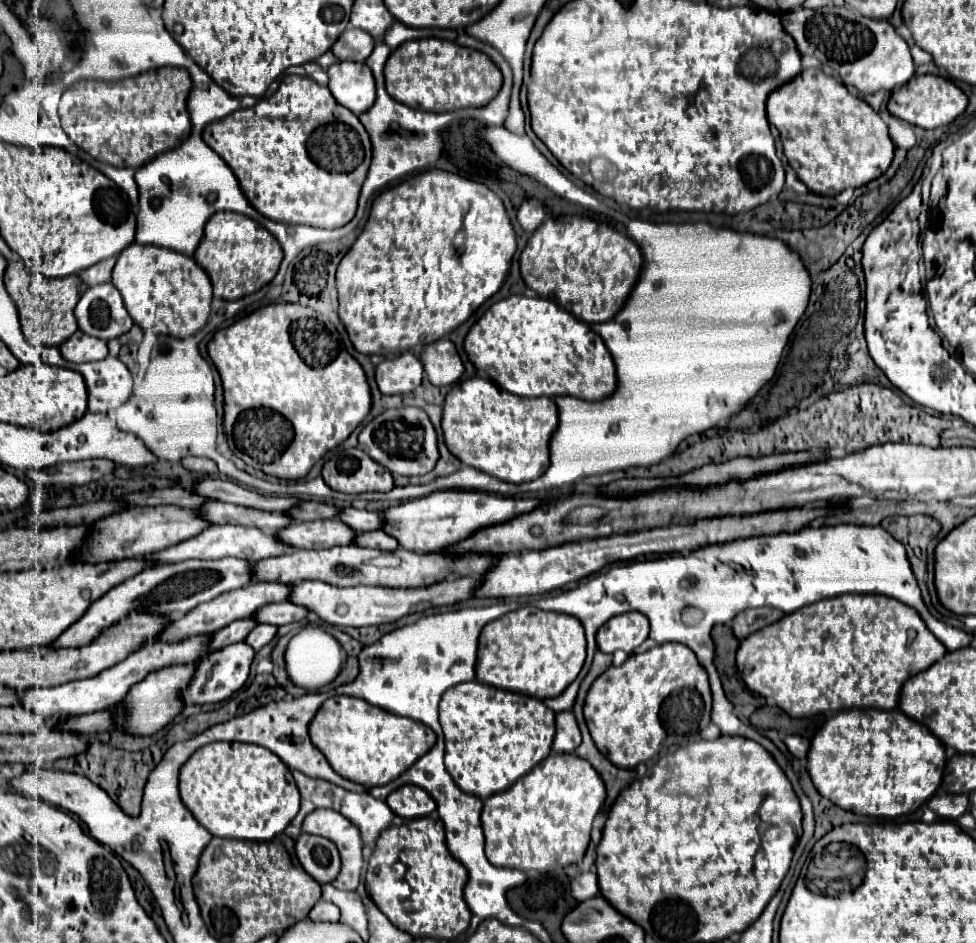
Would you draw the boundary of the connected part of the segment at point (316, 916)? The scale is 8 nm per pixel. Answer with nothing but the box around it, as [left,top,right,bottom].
[307,900,339,924]

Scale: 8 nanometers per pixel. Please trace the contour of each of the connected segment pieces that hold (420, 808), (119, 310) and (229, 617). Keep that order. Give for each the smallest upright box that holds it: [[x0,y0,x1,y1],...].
[[387,784,435,818],[75,282,133,340],[159,582,293,642]]

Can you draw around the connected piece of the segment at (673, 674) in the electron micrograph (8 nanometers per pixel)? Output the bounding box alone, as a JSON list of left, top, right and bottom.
[585,642,711,770]

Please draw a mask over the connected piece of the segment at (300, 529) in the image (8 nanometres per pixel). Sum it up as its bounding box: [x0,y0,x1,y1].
[279,520,355,550]

